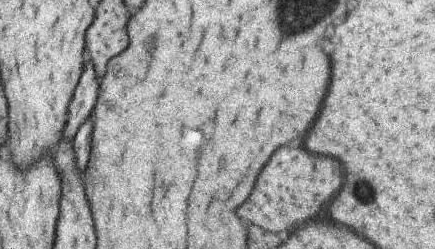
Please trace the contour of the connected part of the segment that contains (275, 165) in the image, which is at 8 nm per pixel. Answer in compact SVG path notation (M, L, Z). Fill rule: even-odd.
M279 147L259 171L253 191L235 209L241 223L253 223L265 231L287 231L317 213L339 189L341 169L335 159L313 157L301 147Z

